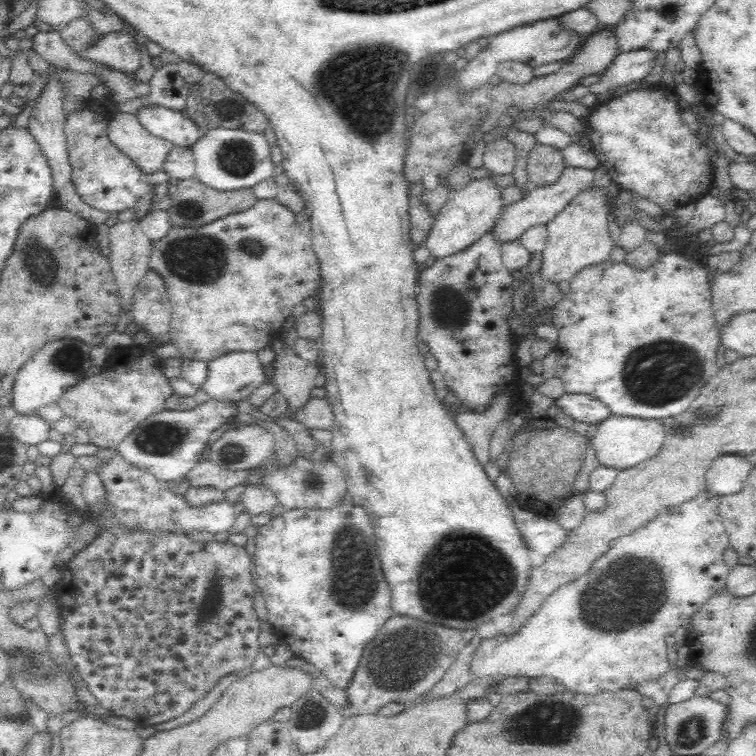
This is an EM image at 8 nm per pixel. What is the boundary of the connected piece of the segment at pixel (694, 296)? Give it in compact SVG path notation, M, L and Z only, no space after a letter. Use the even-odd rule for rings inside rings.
M678 252L662 253L656 262L652 262L648 268L638 269L626 261L610 262L609 260L601 264L594 264L594 266L580 268L580 271L575 272L569 280L568 292L556 306L552 307L550 313L552 324L558 333L556 341L558 343L558 358L555 376L563 382L565 392L592 395L606 403L612 414L615 415L661 421L662 418L675 417L677 414L683 413L700 394L700 388L718 372L716 351L720 341L719 331L713 324L711 310L709 310L709 277L710 271L706 270L702 264L689 260Z

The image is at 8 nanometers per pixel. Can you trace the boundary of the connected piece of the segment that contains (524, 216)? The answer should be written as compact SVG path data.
M566 166L561 172L560 178L552 184L536 187L523 195L521 200L512 202L503 208L499 217L494 221L489 233L497 240L498 244L506 244L510 240L516 240L525 230L539 224L546 225L558 211L561 211L569 200L582 189L594 185L594 170Z

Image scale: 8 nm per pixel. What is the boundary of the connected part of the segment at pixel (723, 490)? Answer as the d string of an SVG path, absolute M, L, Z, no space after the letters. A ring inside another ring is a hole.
M720 455L706 472L706 490L720 496L737 494L744 489L752 470L747 456Z

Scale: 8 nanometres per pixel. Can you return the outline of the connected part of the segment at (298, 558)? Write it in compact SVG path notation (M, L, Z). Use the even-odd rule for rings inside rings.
M344 502L334 508L285 511L272 517L268 524L259 526L253 539L256 543L253 582L266 601L268 622L274 627L277 638L290 646L293 656L315 666L334 688L348 688L364 648L393 614L390 612L388 584L384 584L380 560L374 554L376 542L368 513L362 506Z

